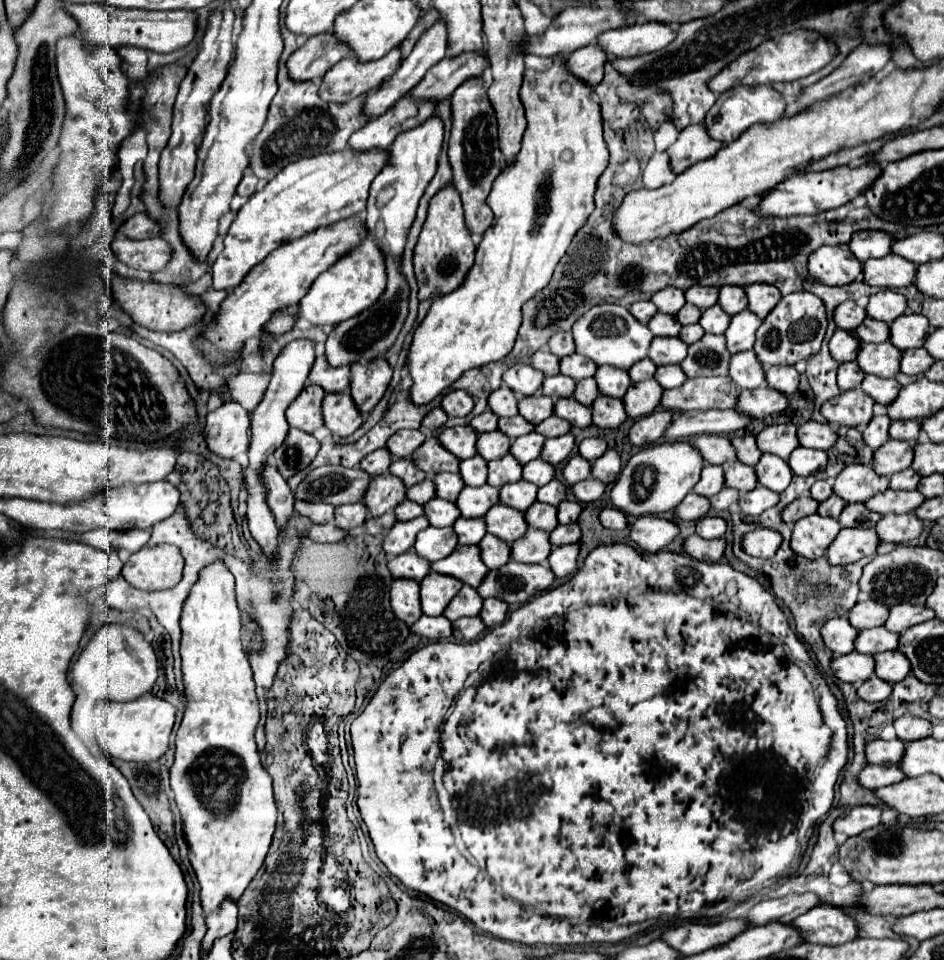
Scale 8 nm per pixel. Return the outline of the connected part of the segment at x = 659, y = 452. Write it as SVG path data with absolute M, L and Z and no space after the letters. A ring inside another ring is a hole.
M691 442L653 444L631 456L627 466L611 488L611 502L627 516L657 516L671 512L697 484L703 468L703 458ZM633 510L633 512L627 512Z

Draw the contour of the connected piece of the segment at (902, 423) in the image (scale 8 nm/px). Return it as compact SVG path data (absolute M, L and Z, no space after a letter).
M897 420L897 422L891 422L889 438L905 440L905 442L915 444L917 438L919 438L919 430L921 430L919 420Z

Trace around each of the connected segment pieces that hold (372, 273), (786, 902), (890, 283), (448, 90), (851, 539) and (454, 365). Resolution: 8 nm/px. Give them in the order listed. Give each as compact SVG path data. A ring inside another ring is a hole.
M371 240L361 242L357 248L351 248L333 268L321 272L321 276L311 284L311 290L299 302L299 318L309 320L313 326L335 326L341 320L349 320L357 316L361 310L369 308L385 290L385 258L377 244Z
M789 894L779 900L763 900L751 908L745 920L749 920L751 926L767 924L767 922L781 922L789 924L797 916L809 912L819 904L819 898L815 894Z
M889 254L877 260L865 260L861 274L863 274L863 282L869 286L901 288L913 282L915 266L909 260Z
M467 52L467 54L455 56L455 58L443 58L409 92L409 96L413 100L431 100L431 102L439 104L441 100L451 96L459 84L481 74L487 66L489 66L487 56L477 54L477 52Z
M841 528L837 538L827 548L827 562L833 566L853 564L865 556L873 556L879 546L875 530L867 528Z
M589 44L569 54L569 72L563 60L555 62L549 70L543 72L525 70L521 102L527 112L527 130L523 134L519 154L505 164L503 172L493 182L491 194L487 198L495 220L483 234L483 240L477 246L475 264L467 272L461 288L449 292L447 296L435 298L429 314L413 336L413 344L409 350L409 374L415 382L411 388L411 400L415 404L431 402L465 370L501 360L511 352L521 324L521 306L531 300L537 290L547 286L573 236L595 210L593 194L597 188L597 178L607 168L609 152L603 140L599 106L589 100L589 94L591 86L595 86L603 78L605 62L605 52L597 44Z

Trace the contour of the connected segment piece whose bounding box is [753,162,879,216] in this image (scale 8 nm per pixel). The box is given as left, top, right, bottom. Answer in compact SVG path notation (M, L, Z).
M867 162L859 168L849 168L849 166L837 166L831 170L823 172L805 172L805 174L795 174L777 188L771 188L767 194L763 194L761 202L753 208L757 216L797 216L797 214L819 214L837 206L847 204L849 200L857 198L869 184L877 178L879 168L873 162Z

